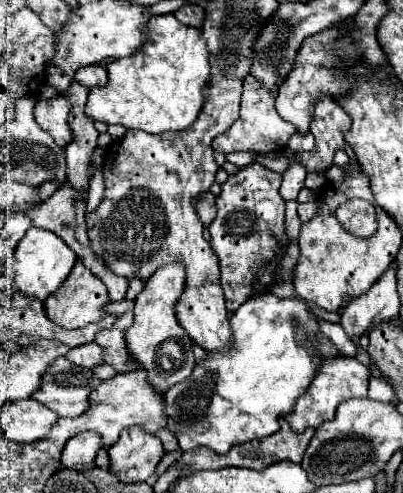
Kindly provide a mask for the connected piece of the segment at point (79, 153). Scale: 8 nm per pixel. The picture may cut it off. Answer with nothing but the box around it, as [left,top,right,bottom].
[65,81,99,201]

